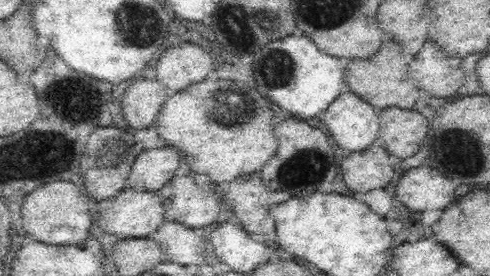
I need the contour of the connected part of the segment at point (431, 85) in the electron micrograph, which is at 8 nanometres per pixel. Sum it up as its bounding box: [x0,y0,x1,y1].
[409,40,463,98]

